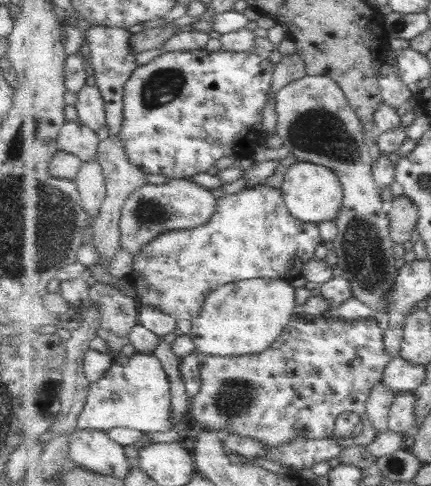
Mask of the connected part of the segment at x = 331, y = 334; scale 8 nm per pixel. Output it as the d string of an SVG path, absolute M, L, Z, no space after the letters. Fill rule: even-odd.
M297 312L282 336L269 349L254 355L219 356L197 352L202 365L202 385L190 400L190 420L222 435L235 433L260 440L270 449L298 438L335 439L343 449L371 444L378 437L379 430L367 415L367 402L373 387L382 383L385 369L392 361L383 342L381 324L373 317L350 321L337 317L325 319L319 315L312 319L305 324ZM343 412L353 412L361 418L362 434L335 437L332 433L335 432L335 422Z

